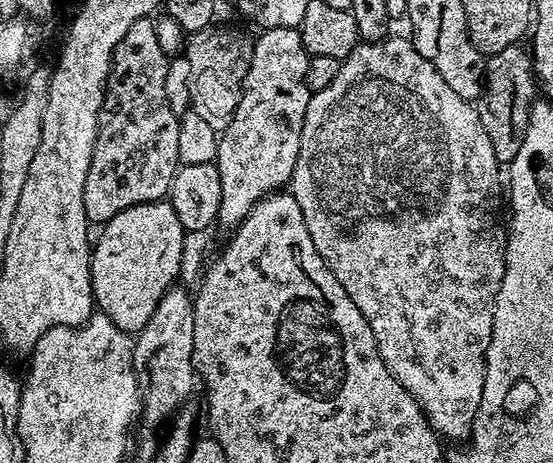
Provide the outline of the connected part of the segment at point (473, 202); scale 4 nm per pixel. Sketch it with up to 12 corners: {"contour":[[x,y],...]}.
{"contour":[[407,36],[312,93],[306,231],[471,438],[502,163]]}

